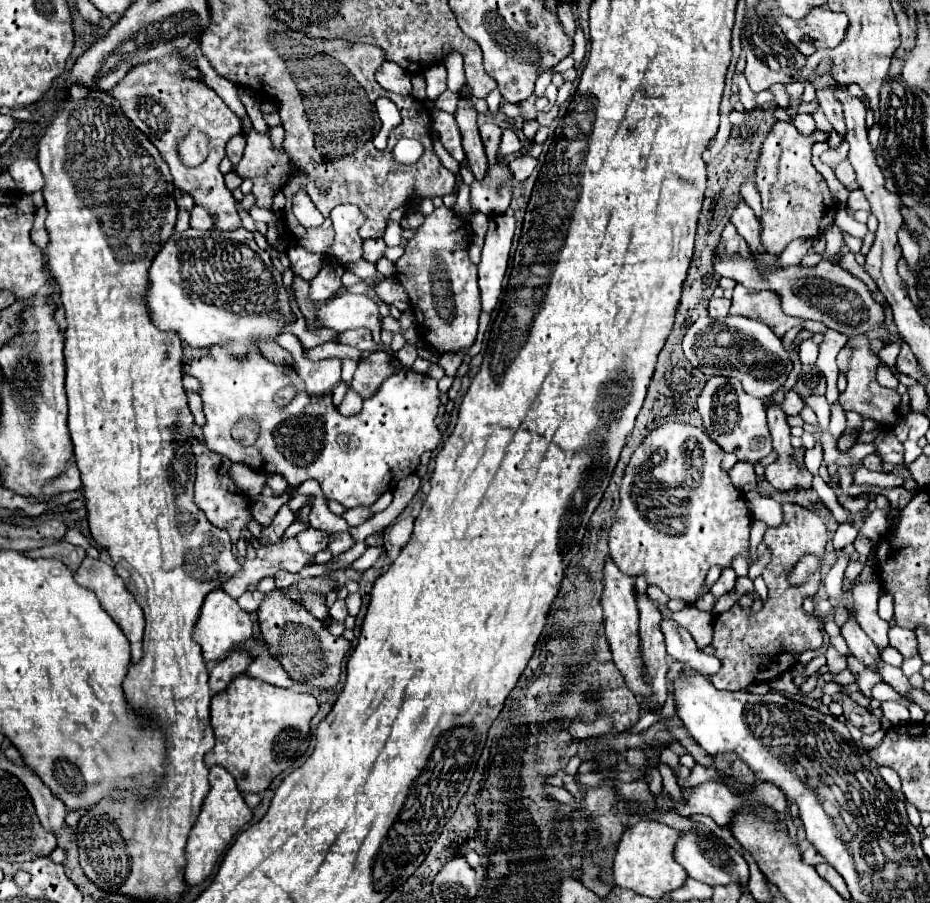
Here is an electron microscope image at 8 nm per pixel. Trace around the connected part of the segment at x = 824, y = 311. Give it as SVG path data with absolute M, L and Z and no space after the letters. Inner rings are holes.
M728 223L722 231L722 237L720 237L720 243L716 247L716 265L714 269L722 275L722 277L730 277L738 283L744 283L744 287L748 289L768 289L768 291L774 291L780 301L782 301L782 309L786 315L792 315L792 317L800 317L800 319L810 319L810 321L822 321L828 329L834 329L838 333L844 333L848 337L854 337L854 335L862 335L866 331L872 331L872 329L878 329L884 321L884 309L882 305L878 305L874 299L868 299L870 297L870 291L868 287L862 283L862 281L852 281L856 277L852 277L848 271L844 271L840 265L834 265L830 263L828 259L820 261L816 267L806 267L806 265L790 265L790 267L780 267L778 263L774 265L768 265L768 267L762 267L762 265L756 265L752 259L752 253L746 245L746 241L738 235L736 227L732 227L732 223Z

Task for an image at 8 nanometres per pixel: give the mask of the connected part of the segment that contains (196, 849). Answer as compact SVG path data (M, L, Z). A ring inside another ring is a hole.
M224 767L210 769L210 791L202 803L202 811L198 815L196 825L190 831L188 845L186 845L186 883L200 885L204 879L210 877L214 865L224 855L224 851L232 845L234 837L244 829L246 823L252 821L252 809L244 803L242 793L238 791L232 775Z

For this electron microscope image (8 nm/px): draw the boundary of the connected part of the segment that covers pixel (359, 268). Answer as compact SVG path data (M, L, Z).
M364 259L356 261L356 263L352 265L352 269L354 269L354 273L356 273L356 275L358 275L362 281L372 281L372 279L376 279L376 275L378 275L376 267L374 267L372 263L364 261Z

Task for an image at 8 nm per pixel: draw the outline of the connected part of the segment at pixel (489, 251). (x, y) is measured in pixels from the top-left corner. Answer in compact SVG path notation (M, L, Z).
M496 215L490 217L486 243L482 249L482 261L478 265L478 283L482 293L482 309L492 311L502 293L502 281L508 267L510 247L514 237L514 217Z

